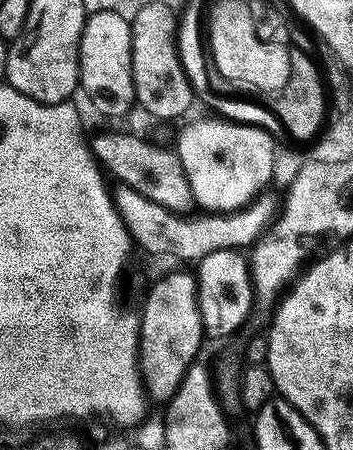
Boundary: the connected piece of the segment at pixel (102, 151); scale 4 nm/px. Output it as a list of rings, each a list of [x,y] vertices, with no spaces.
[[[101,133],[90,138],[89,144],[94,160],[106,172],[108,169],[116,177],[116,182],[133,187],[133,191],[145,195],[145,199],[165,207],[171,213],[187,215],[196,208],[195,196],[189,187],[189,175],[185,175],[185,167],[181,167],[178,152],[169,153],[149,145],[131,133]]]

